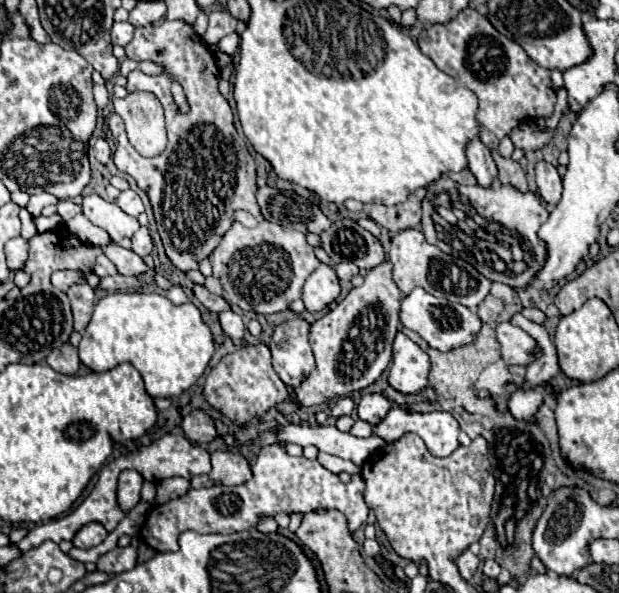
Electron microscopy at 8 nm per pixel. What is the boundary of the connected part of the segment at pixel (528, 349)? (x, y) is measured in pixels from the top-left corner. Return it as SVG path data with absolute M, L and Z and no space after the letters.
M511 322L497 324L497 340L501 342L501 358L507 366L511 364L527 366L535 360L535 354L539 352L535 340L525 330L513 326Z

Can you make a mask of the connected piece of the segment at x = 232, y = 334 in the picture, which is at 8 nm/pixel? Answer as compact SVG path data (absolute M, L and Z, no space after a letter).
M233 310L221 312L221 314L219 314L219 322L221 322L223 332L225 332L229 338L233 338L233 340L241 340L241 338L243 338L245 324L243 324L243 320L241 320L239 314L235 314Z

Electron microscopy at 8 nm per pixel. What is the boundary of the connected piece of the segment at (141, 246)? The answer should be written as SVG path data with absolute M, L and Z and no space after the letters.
M141 226L135 234L133 234L133 252L139 254L139 256L147 256L151 254L153 250L153 240L149 236L149 228L147 226Z

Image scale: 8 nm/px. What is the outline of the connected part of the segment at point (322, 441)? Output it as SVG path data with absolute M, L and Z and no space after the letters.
M277 424L275 434L285 444L299 444L299 446L313 444L321 452L351 460L357 466L361 466L369 458L369 454L373 454L377 448L385 446L385 440L381 440L375 434L369 438L355 438L347 432L337 430L333 424L329 426L299 426L299 424L279 426Z

